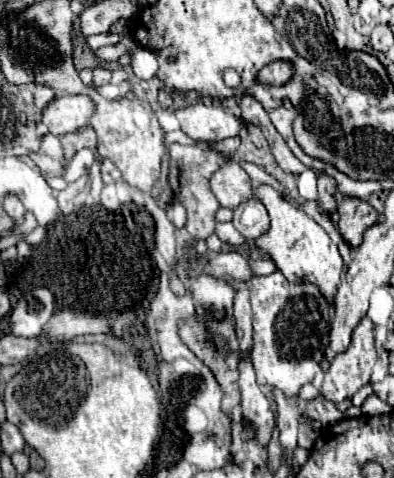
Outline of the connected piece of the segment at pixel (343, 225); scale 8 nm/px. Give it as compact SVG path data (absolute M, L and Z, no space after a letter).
M346 197L338 205L338 229L342 237L348 241L348 245L358 247L362 243L364 231L378 221L378 211L368 203L358 197Z

